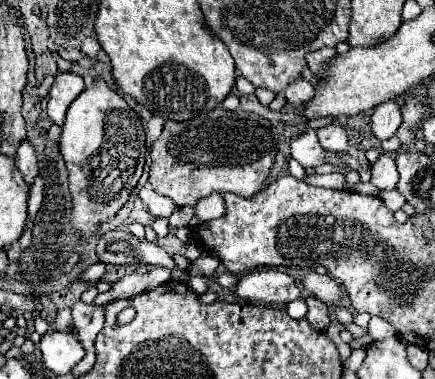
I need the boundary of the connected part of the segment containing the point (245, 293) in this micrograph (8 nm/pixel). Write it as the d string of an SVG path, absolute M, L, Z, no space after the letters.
M255 270L237 278L233 294L243 300L289 304L301 298L301 286L293 276L279 270Z

